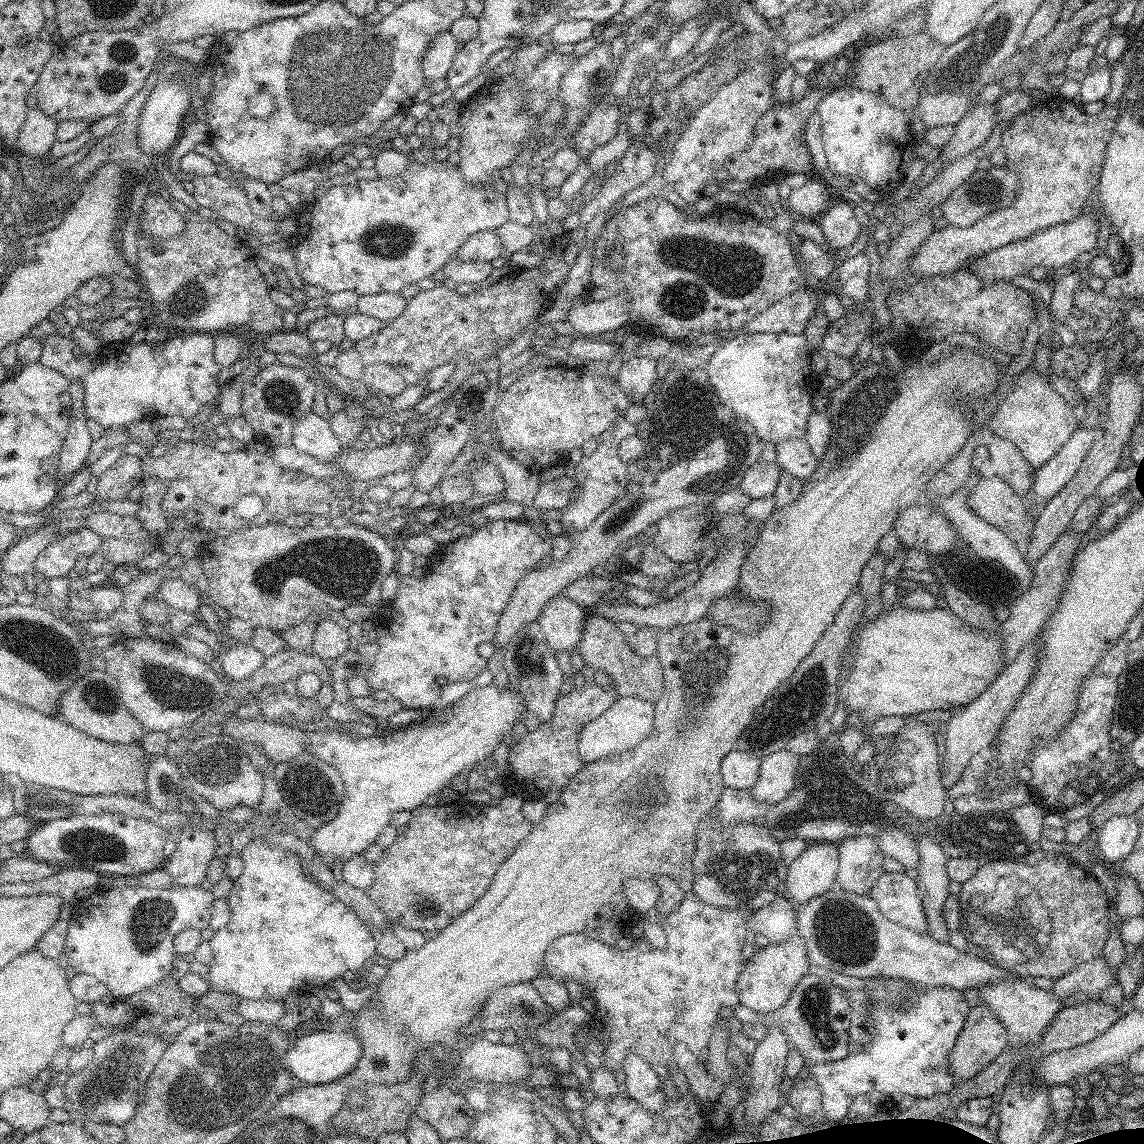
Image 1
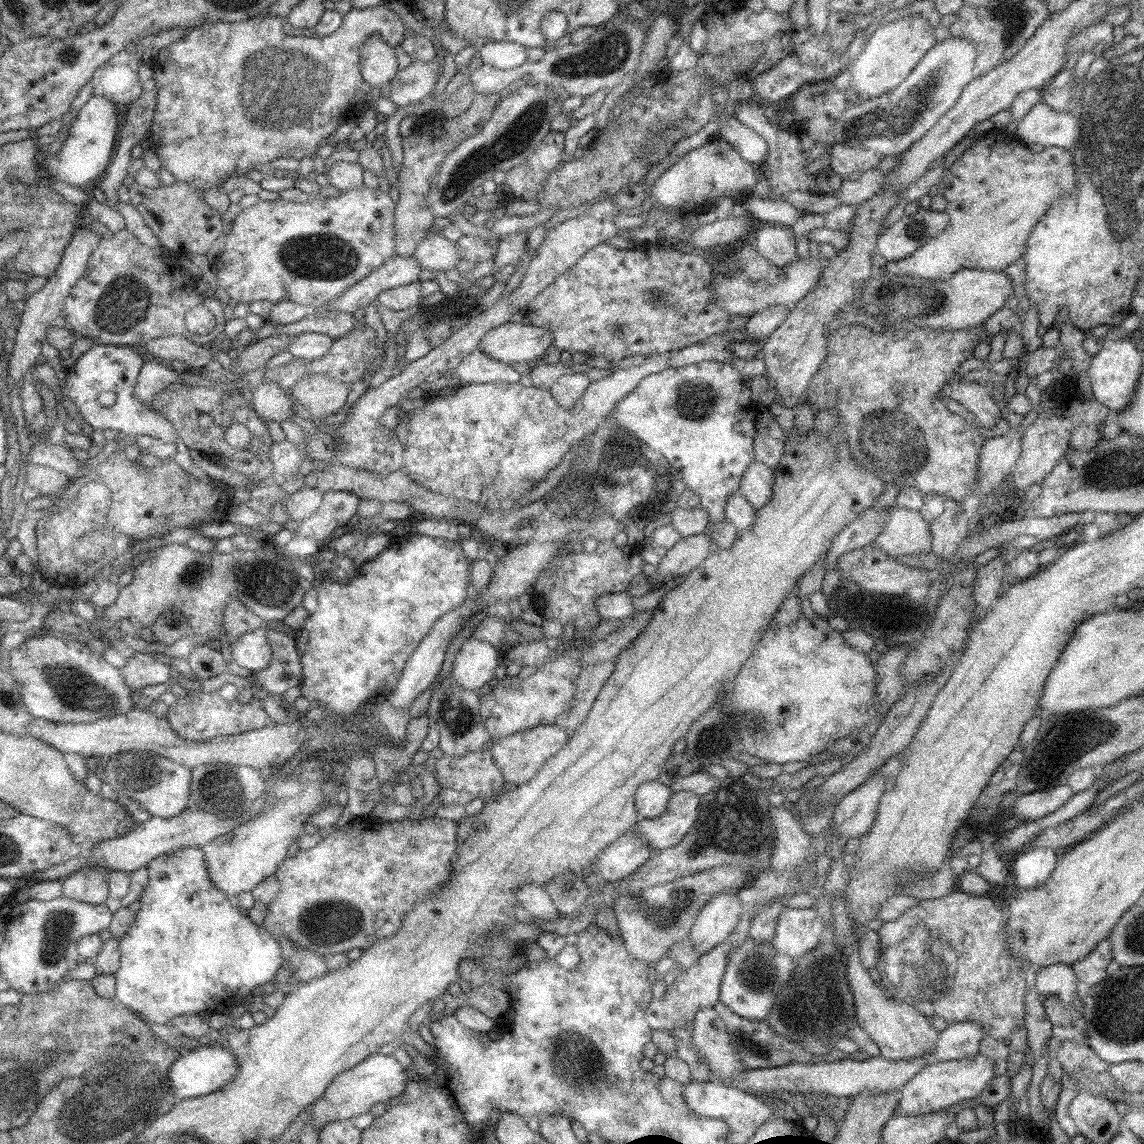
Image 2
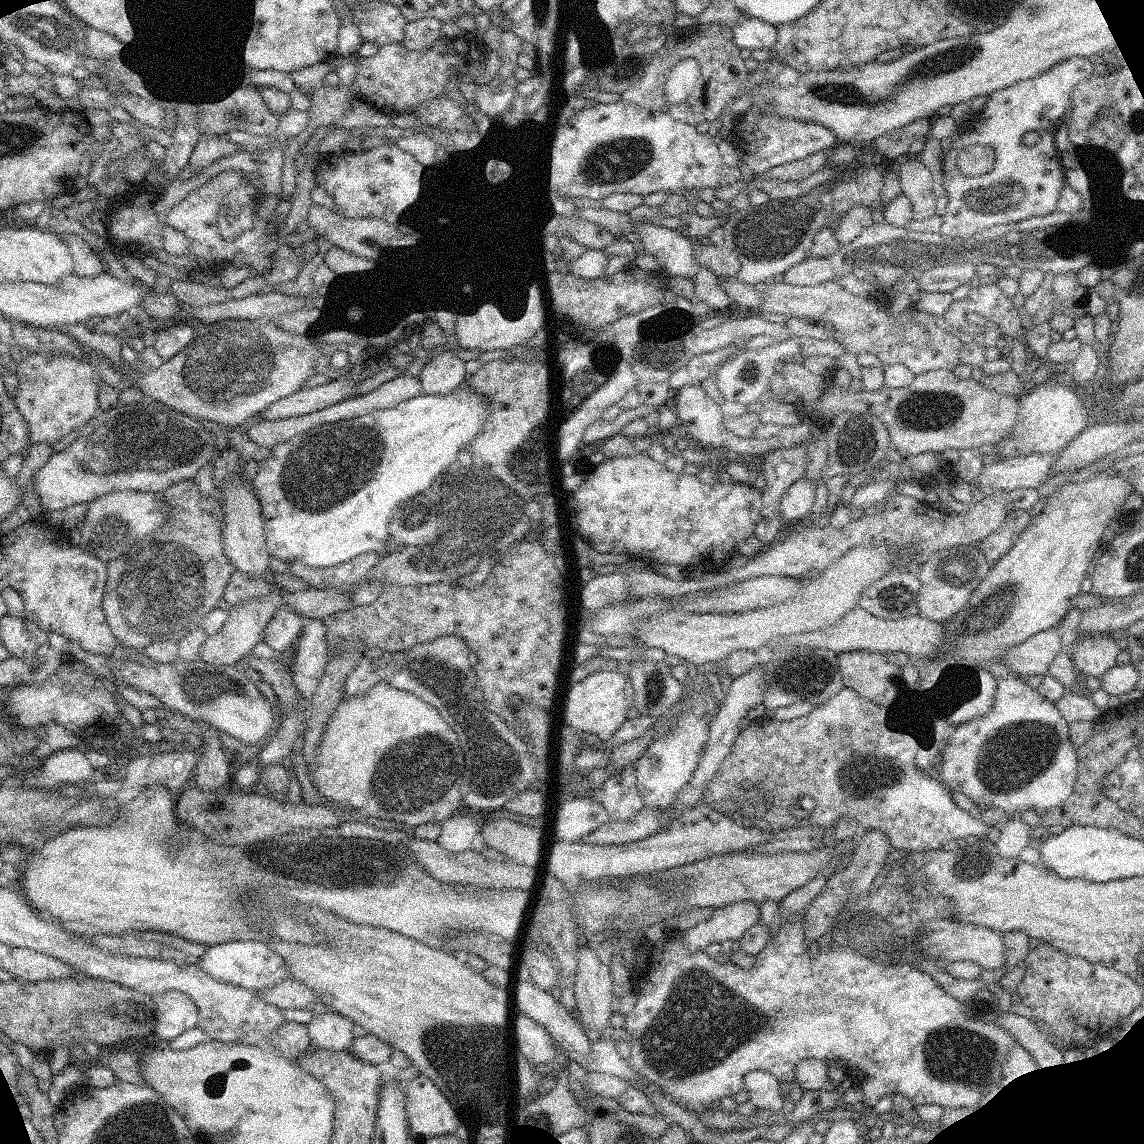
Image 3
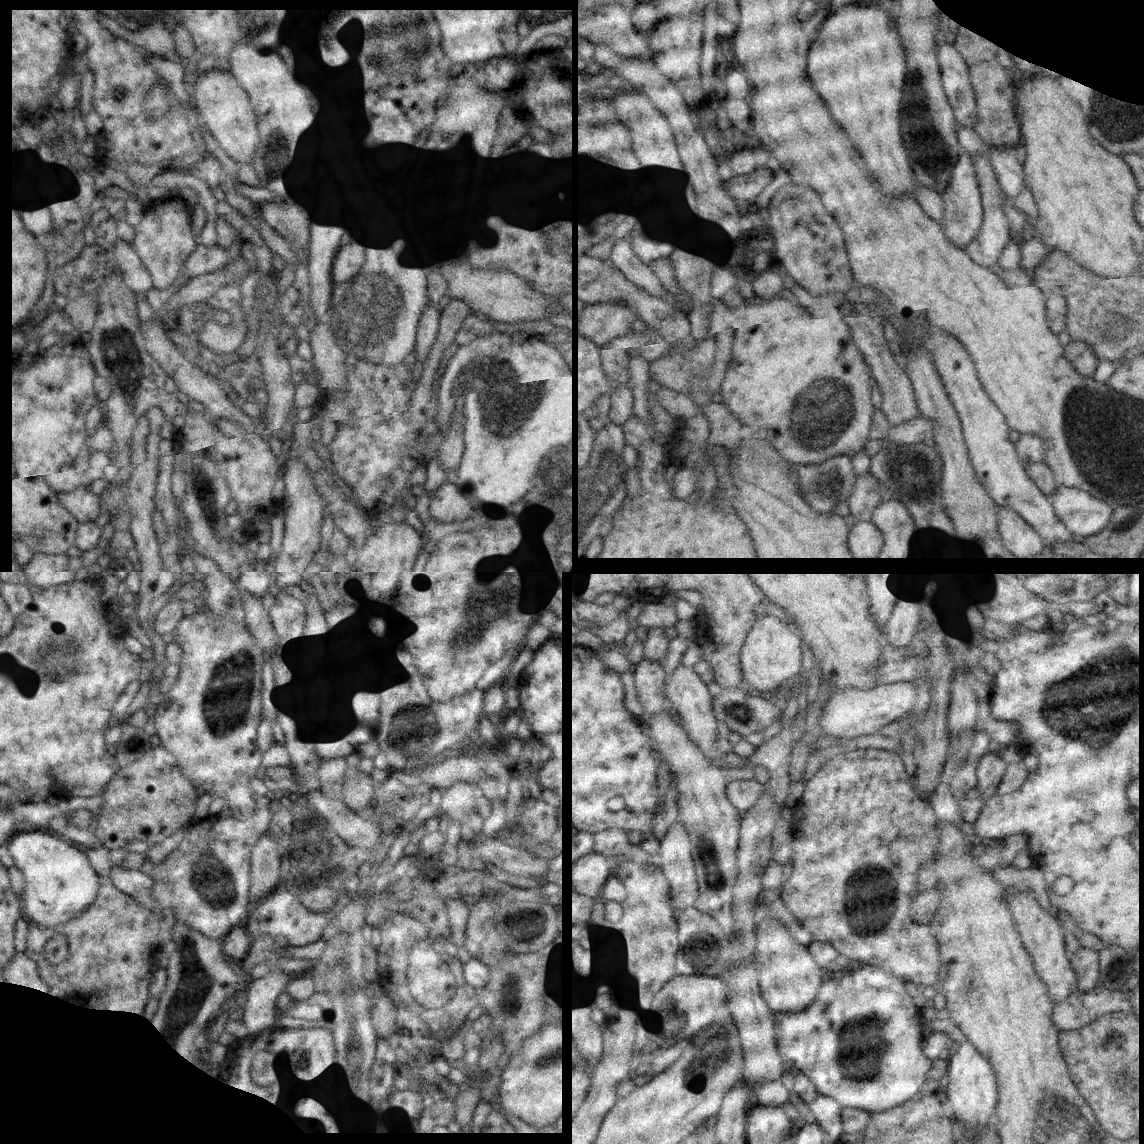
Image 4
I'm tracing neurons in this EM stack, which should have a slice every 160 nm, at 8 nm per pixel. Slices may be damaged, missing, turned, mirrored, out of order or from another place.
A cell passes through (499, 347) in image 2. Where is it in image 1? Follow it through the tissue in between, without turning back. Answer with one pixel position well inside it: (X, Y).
(610, 314)

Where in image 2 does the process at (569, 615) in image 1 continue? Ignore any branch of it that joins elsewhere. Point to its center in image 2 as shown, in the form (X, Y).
(475, 664)

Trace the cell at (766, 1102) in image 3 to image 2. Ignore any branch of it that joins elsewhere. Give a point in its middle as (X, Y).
(555, 1128)

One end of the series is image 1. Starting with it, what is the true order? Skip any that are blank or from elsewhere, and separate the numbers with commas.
1, 2, 4, 3

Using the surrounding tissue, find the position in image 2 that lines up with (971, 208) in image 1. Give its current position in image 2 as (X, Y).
(908, 247)

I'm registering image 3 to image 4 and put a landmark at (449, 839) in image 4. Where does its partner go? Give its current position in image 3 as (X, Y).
(768, 368)

